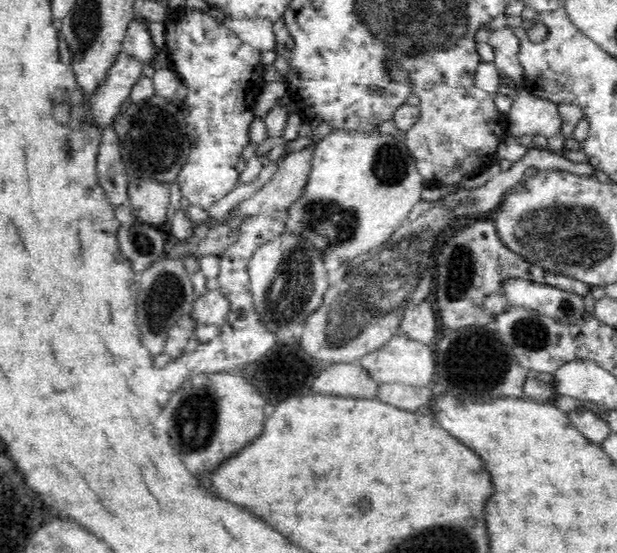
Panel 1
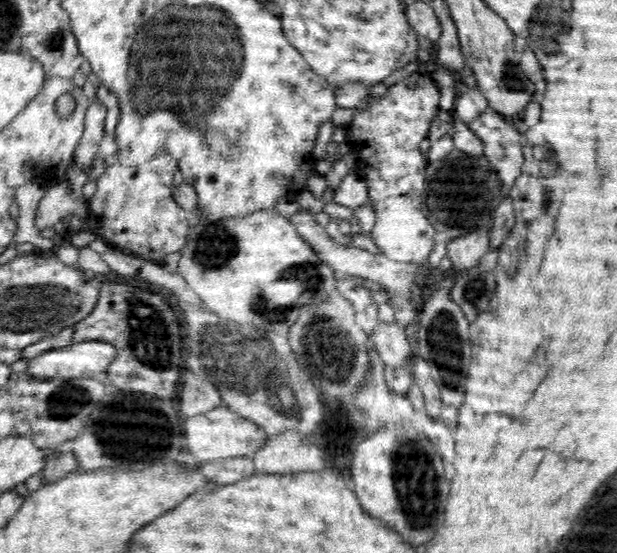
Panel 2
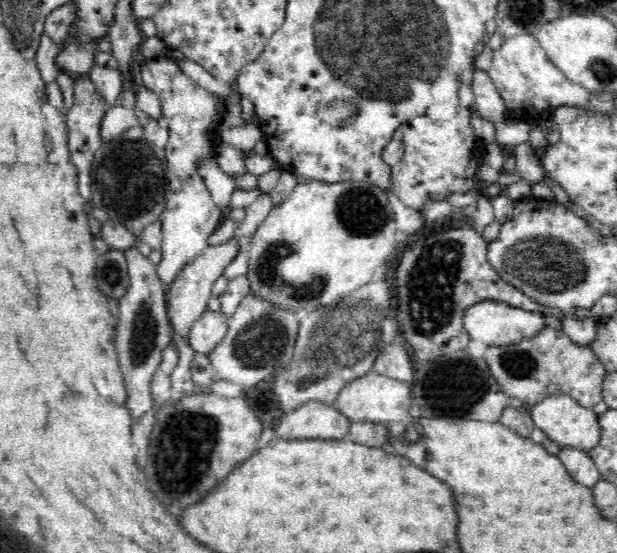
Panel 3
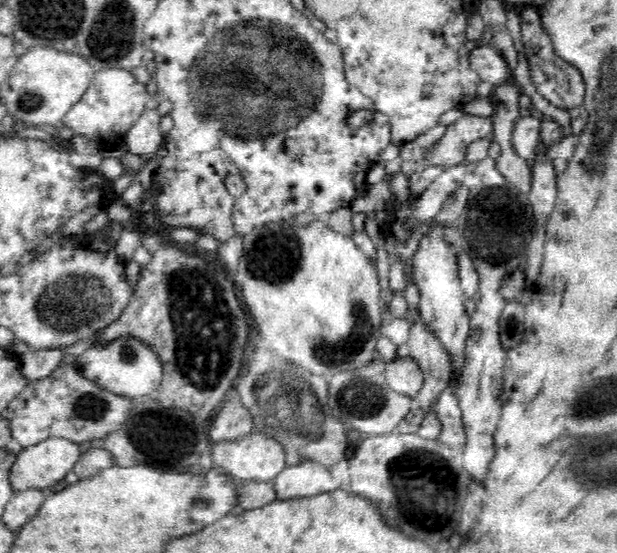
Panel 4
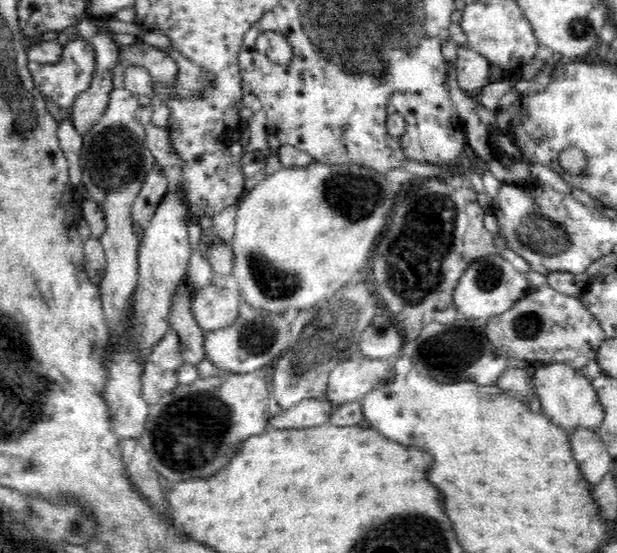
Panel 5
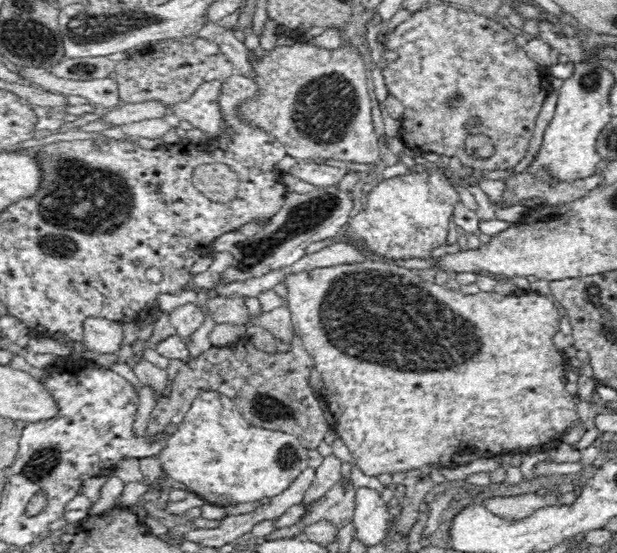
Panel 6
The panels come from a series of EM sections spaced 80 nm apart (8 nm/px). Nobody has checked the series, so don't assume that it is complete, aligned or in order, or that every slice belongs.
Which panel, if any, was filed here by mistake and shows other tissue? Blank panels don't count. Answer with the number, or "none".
6

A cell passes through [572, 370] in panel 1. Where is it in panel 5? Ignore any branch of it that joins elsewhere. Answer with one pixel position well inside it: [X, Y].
[569, 399]

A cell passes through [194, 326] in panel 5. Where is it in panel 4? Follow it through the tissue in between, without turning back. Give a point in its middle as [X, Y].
[433, 361]

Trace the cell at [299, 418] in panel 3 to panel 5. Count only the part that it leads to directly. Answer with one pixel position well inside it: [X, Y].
[309, 413]

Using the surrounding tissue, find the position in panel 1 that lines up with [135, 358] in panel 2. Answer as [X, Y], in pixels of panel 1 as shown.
[473, 290]

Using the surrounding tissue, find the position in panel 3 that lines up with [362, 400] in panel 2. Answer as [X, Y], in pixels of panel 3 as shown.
[232, 382]

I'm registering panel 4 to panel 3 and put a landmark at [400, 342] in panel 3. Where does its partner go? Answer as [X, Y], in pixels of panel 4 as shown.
[227, 399]

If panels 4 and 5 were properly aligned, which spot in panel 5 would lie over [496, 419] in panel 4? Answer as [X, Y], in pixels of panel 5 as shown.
[105, 363]

